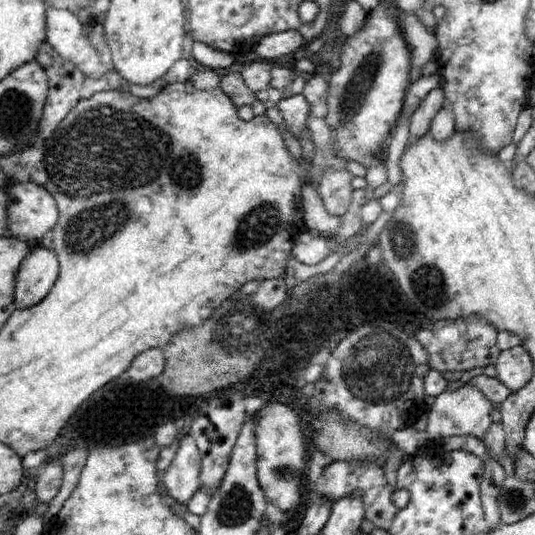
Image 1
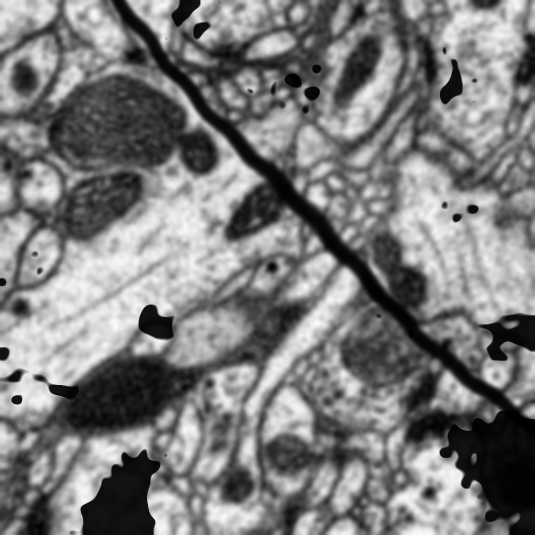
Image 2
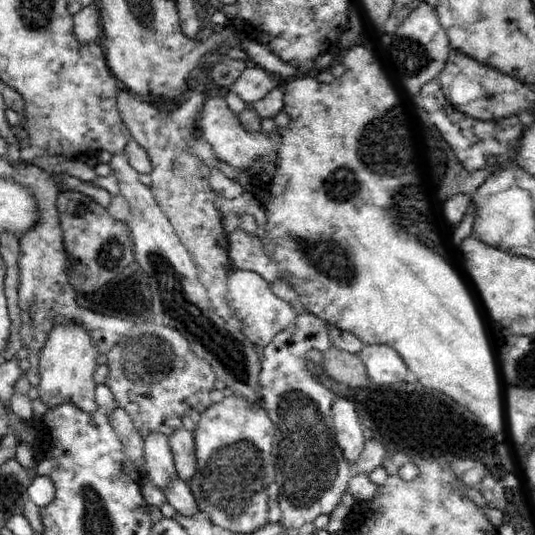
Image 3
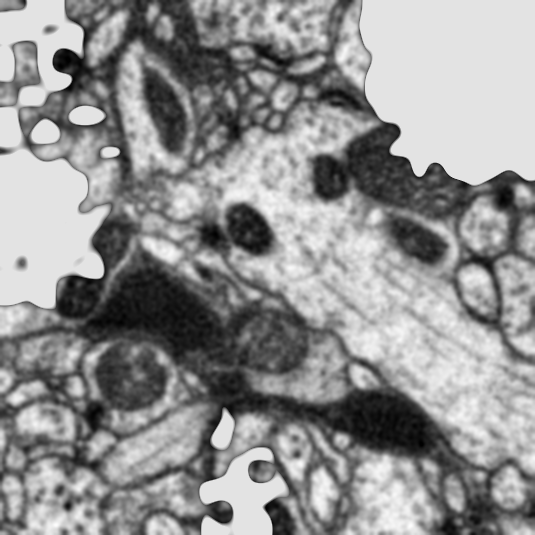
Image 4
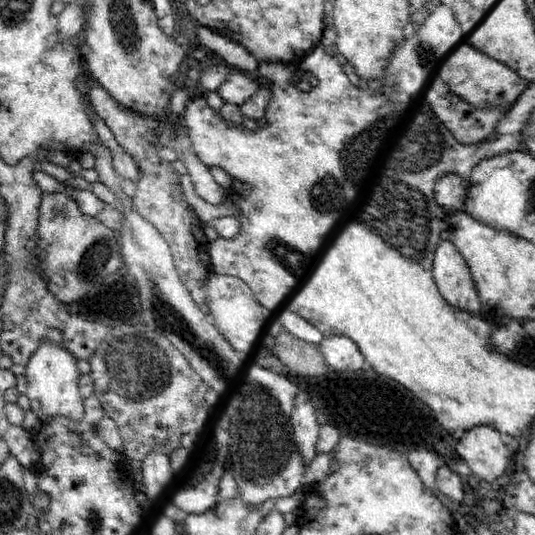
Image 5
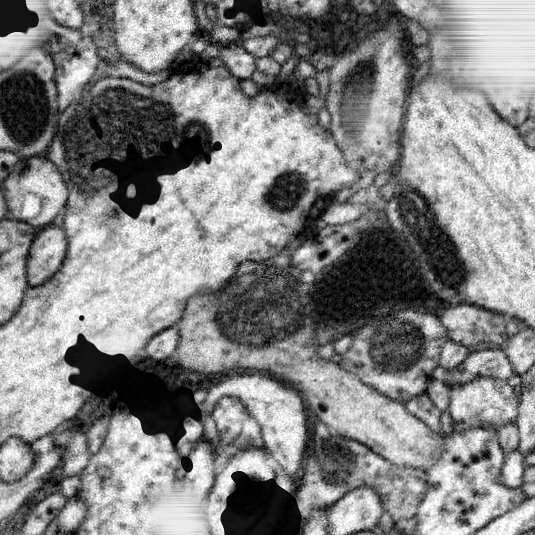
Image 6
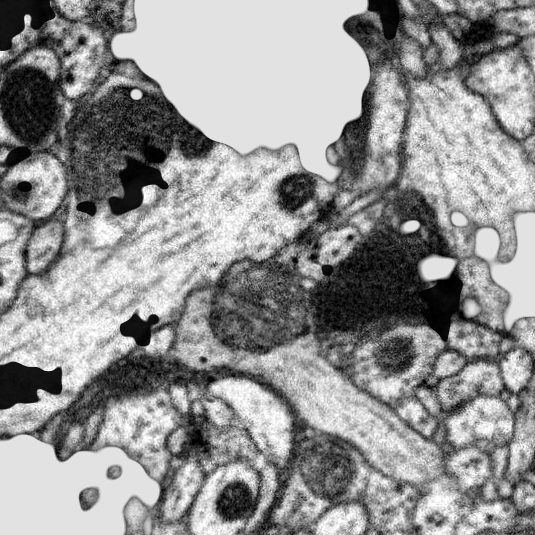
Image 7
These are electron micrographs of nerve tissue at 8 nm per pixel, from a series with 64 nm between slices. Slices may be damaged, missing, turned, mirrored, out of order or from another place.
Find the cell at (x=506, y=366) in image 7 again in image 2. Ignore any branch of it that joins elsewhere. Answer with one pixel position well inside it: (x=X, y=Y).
(x=498, y=372)

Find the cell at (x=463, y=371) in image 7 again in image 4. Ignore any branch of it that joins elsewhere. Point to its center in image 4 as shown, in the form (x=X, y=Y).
(x=28, y=390)

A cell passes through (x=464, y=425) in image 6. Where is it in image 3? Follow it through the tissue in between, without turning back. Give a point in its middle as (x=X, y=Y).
(x=67, y=366)

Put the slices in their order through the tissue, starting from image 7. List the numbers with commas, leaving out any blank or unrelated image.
7, 6, 4, 1, 2, 5, 3

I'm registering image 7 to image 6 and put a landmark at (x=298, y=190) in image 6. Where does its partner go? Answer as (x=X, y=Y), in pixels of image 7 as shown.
(x=299, y=195)

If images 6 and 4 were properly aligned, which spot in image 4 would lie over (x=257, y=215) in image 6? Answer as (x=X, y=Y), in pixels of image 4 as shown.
(x=268, y=246)

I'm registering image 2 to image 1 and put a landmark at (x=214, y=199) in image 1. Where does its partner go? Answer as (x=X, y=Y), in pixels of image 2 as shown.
(x=224, y=173)

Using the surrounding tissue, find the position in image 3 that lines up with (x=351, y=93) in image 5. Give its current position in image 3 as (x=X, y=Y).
(x=376, y=79)

